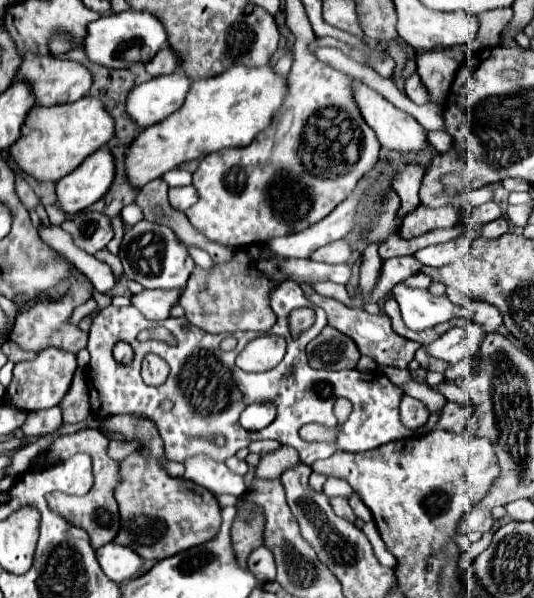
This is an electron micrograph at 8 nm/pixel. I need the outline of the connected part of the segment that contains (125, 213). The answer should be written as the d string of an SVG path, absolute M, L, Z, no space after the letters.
M130 203L122 209L122 219L126 225L134 225L138 219L142 219L142 209L136 203Z

